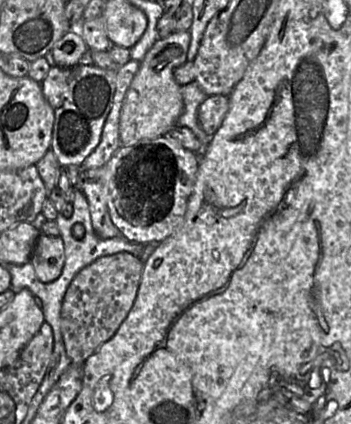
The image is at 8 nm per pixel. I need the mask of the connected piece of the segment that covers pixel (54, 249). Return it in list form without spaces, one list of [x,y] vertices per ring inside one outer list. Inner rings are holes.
[[[40,234],[30,259],[37,278],[43,283],[56,280],[65,262],[64,243],[61,236]]]

